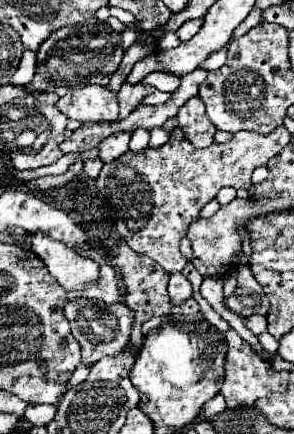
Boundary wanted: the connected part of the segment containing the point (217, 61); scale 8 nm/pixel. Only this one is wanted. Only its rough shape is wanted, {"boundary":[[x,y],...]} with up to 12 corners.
{"boundary":[[224,48],[212,54],[200,64],[204,70],[218,70],[226,62]]}

